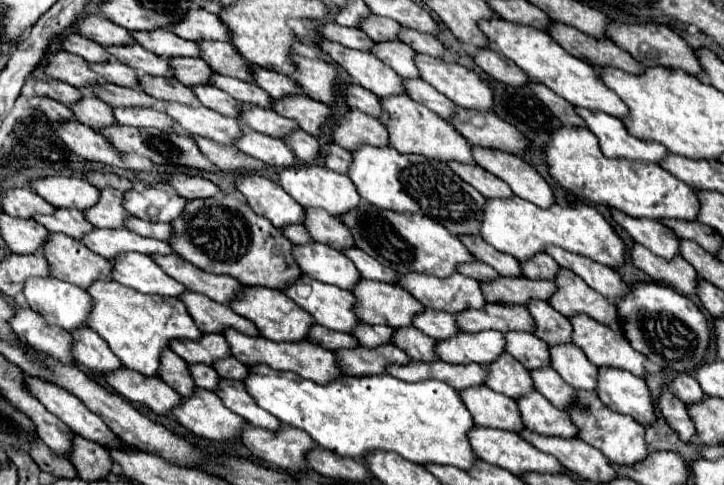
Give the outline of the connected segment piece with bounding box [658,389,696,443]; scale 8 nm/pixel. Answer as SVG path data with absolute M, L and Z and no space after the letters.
M668 389L660 395L658 405L660 405L660 411L666 417L668 425L680 435L680 439L684 443L692 443L692 439L696 435L696 427L694 427L694 421L690 419L690 415L688 415L686 405L680 399L676 399Z

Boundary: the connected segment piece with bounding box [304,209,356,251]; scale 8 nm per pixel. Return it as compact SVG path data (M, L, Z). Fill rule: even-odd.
M306 209L306 229L310 235L314 235L314 241L324 243L328 247L334 247L336 251L344 251L346 247L356 247L350 229L332 215L326 215L326 211L310 211Z

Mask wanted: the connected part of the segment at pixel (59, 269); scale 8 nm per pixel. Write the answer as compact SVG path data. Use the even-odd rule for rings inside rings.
M54 235L50 237L50 243L46 243L48 249L44 257L50 263L52 277L58 277L60 281L78 285L82 289L88 289L94 281L112 281L114 263L102 255L96 255L90 251L84 243L78 243L76 239L70 239L70 235Z

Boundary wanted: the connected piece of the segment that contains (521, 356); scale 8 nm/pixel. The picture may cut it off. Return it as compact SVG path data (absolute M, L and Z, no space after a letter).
M506 333L506 345L510 347L510 355L516 357L526 369L544 369L550 367L550 347L546 341L538 339L532 333Z

